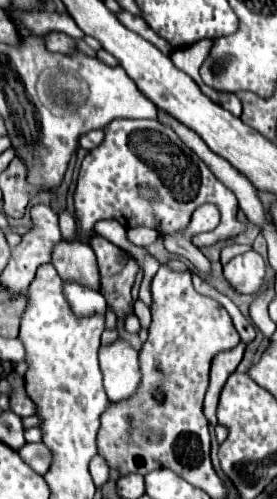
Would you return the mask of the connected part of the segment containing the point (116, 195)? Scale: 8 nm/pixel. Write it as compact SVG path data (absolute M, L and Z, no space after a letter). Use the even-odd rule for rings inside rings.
M113 120L103 128L103 134L103 142L89 150L81 164L73 194L77 232L67 242L83 242L83 236L89 234L99 220L117 220L125 228L147 226L159 228L165 234L177 234L189 226L191 214L201 204L215 204L221 222L215 230L193 236L197 248L211 246L217 240L235 236L243 230L237 222L235 194L213 176L205 162L181 142L171 126L159 120ZM141 186L155 190L155 196L141 196Z

